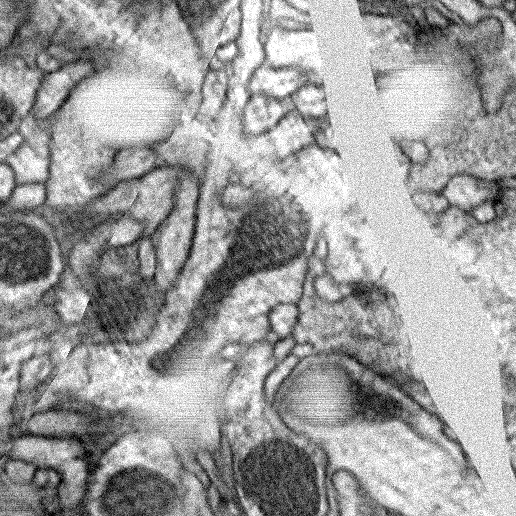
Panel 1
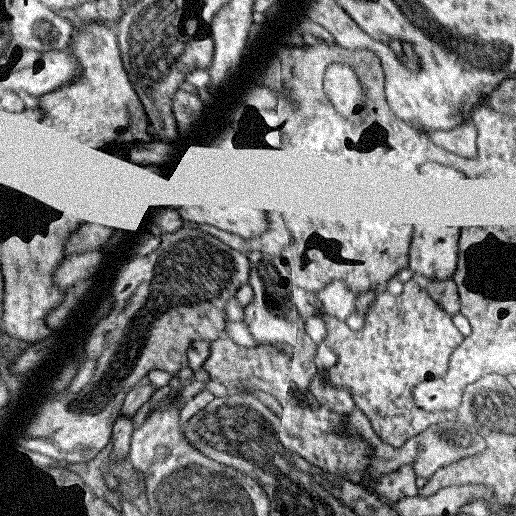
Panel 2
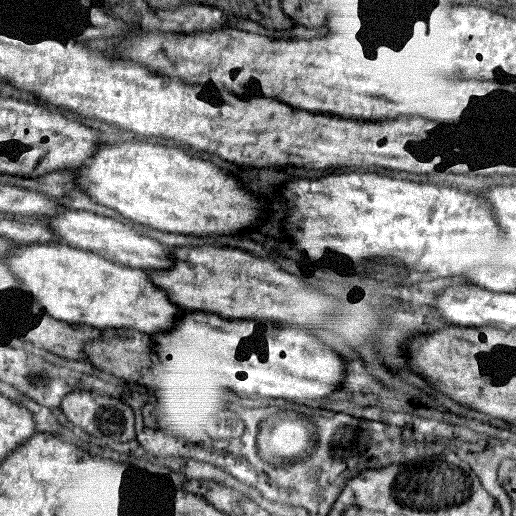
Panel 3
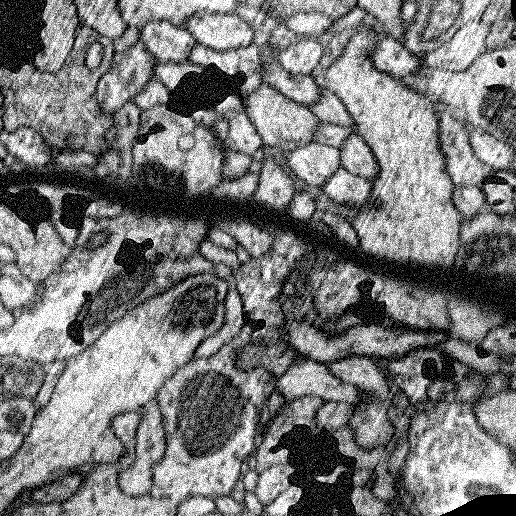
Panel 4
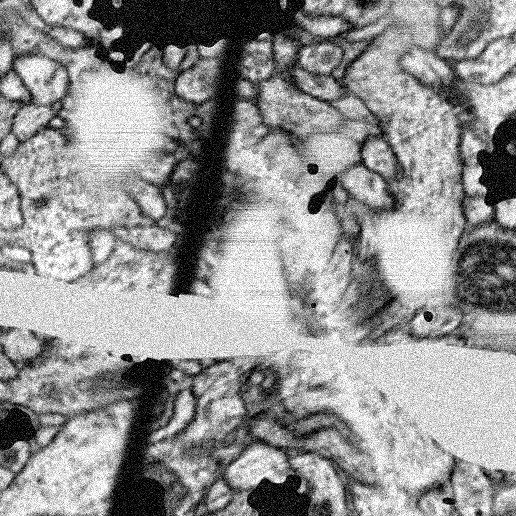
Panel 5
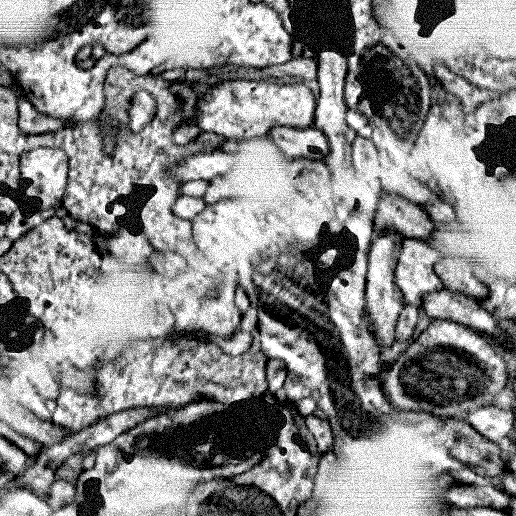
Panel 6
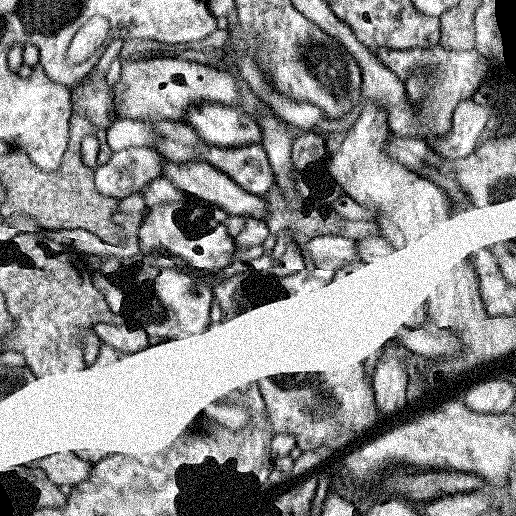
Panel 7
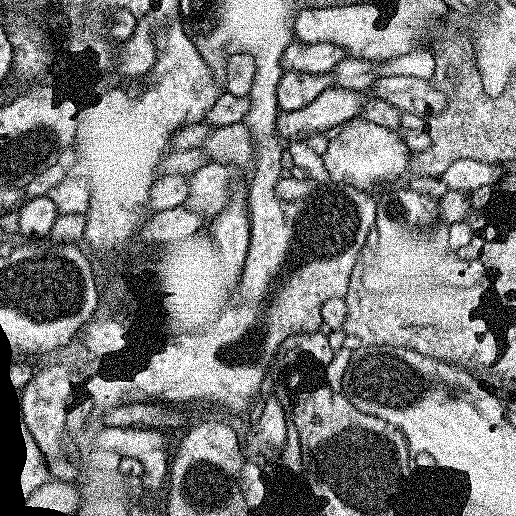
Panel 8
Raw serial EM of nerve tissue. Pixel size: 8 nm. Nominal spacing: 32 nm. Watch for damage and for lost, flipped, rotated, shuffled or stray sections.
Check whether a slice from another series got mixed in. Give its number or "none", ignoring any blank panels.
3

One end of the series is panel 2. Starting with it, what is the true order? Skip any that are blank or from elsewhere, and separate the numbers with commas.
2, 6, 1, 8, 7, 5, 4

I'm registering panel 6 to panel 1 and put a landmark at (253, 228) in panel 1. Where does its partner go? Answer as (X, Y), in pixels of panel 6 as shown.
(306, 284)

